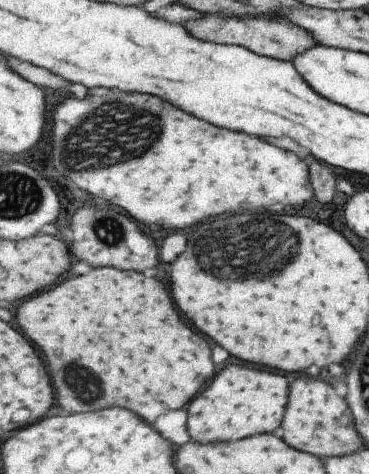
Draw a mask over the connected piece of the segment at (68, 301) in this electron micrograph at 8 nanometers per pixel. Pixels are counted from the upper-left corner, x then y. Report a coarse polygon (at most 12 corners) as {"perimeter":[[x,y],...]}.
{"perimeter":[[96,268],[16,316],[64,410],[154,422],[216,374],[156,278]]}

